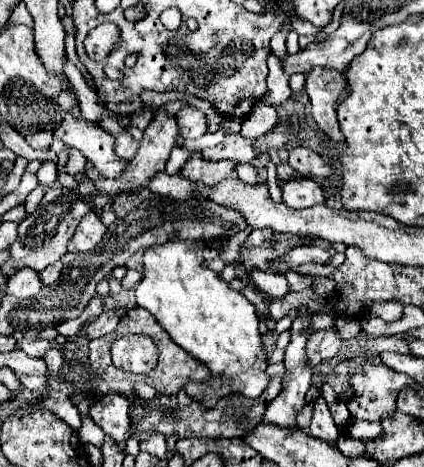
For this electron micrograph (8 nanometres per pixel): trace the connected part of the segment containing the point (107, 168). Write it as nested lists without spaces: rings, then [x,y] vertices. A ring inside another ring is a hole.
[[[65,117],[53,135],[67,147],[79,149],[103,177],[115,177],[125,165],[113,153],[113,137],[101,127],[89,125],[83,117]]]

